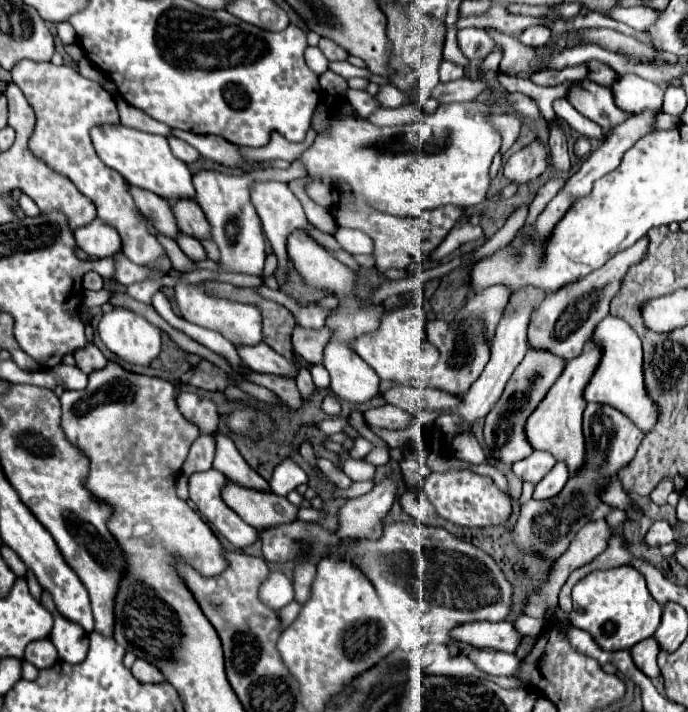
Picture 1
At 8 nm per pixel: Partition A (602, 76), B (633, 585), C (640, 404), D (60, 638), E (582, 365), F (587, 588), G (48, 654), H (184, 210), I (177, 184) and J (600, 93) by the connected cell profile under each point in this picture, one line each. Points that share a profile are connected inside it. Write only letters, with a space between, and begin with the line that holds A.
A
B F
C
D
E
G
H
I
J

